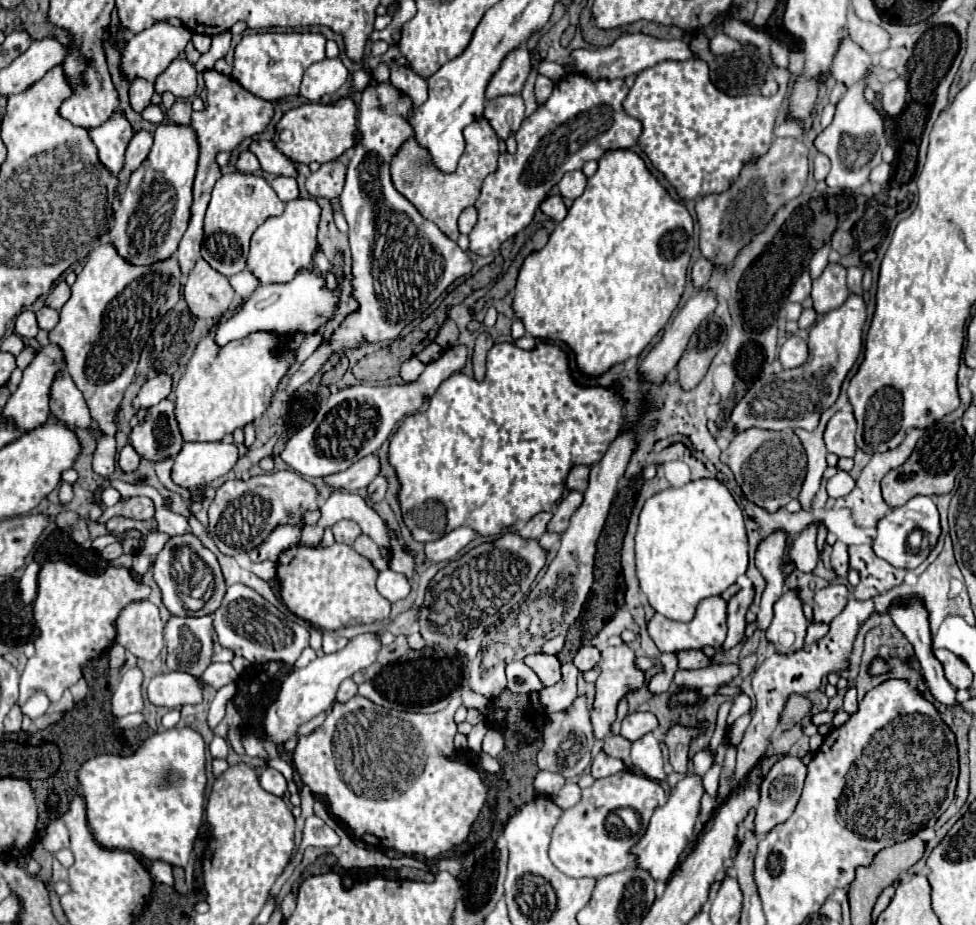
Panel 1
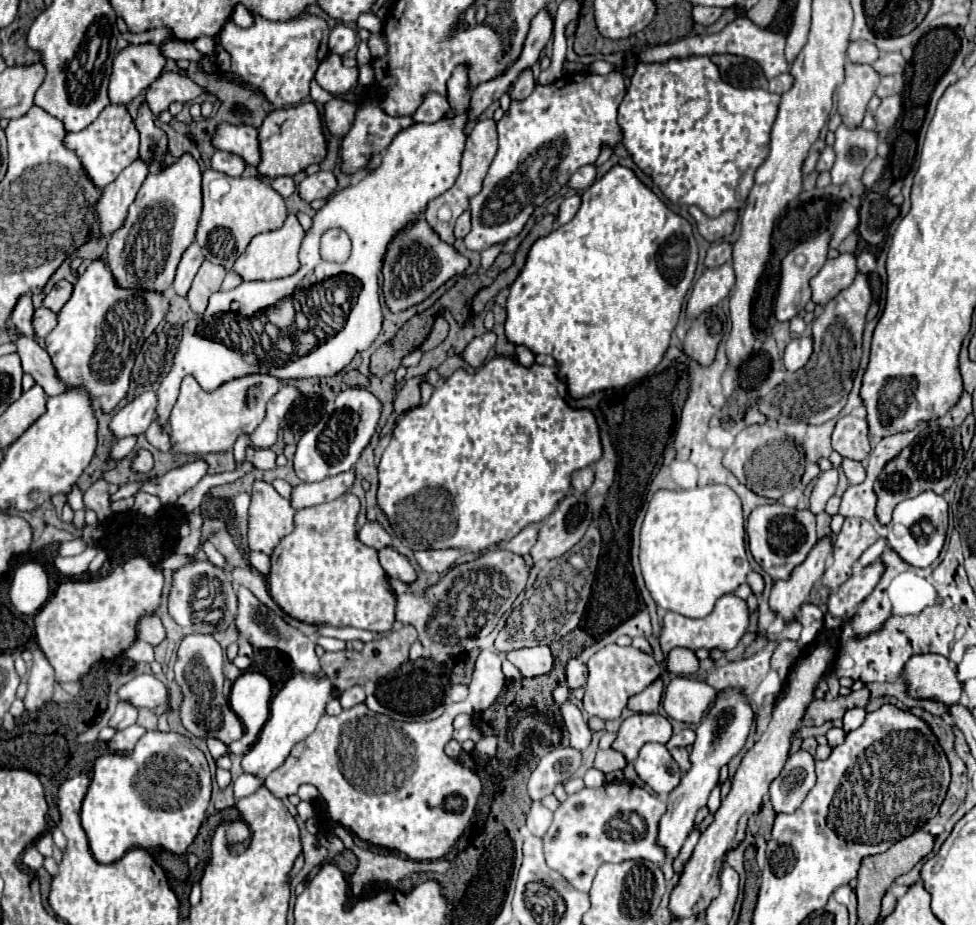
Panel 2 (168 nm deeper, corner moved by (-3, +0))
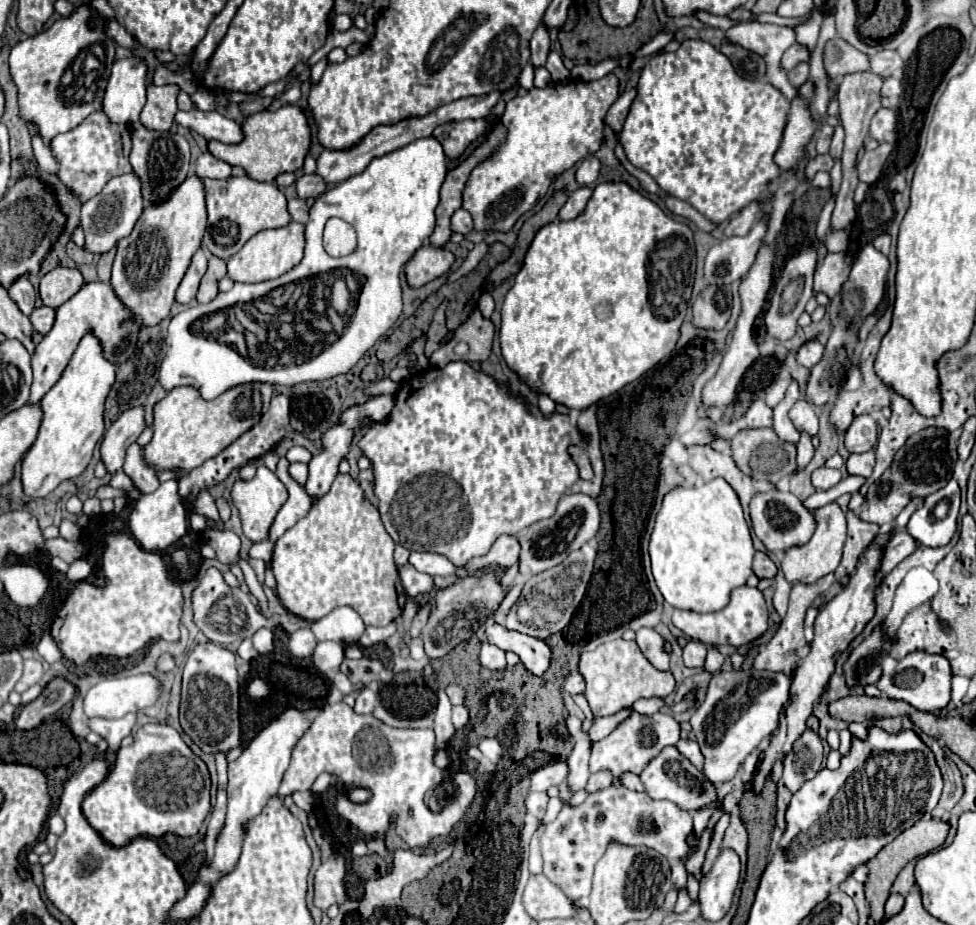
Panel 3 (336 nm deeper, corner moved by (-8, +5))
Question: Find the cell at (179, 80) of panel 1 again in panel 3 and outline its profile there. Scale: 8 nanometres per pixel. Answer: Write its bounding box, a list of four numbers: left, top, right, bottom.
[141,84,181,130]

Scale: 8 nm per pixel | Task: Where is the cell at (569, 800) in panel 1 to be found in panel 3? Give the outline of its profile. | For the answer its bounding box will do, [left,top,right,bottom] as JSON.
[527,792,549,818]

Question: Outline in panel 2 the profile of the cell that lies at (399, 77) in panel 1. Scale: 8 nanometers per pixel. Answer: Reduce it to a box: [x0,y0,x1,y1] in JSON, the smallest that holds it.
[412,93,452,123]

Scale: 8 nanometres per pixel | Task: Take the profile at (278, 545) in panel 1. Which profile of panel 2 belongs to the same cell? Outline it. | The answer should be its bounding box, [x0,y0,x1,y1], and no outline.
[248,479,294,555]

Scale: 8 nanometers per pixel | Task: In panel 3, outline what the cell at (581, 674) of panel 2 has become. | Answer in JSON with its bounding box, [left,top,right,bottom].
[565,672,585,694]

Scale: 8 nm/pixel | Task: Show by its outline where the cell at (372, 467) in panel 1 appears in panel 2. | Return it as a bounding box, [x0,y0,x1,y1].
[290,471,354,511]

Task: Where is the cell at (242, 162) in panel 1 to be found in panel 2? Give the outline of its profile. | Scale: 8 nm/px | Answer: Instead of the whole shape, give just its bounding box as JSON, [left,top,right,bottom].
[210,151,246,177]

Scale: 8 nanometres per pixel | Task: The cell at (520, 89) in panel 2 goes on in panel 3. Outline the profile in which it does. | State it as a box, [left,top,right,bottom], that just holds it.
[529,24,549,70]

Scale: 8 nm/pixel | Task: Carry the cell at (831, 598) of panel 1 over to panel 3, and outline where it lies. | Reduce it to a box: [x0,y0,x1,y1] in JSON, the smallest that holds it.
[877,528,917,580]

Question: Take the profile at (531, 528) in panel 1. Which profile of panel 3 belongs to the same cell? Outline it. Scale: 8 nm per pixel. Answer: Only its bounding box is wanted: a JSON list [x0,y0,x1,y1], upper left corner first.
[469,536,521,572]

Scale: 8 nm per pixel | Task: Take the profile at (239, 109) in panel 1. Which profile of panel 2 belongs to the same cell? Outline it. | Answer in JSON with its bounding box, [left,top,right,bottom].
[174,243,204,297]

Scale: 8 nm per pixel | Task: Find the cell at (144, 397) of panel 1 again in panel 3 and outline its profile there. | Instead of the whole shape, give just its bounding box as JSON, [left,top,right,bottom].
[101,406,145,472]

